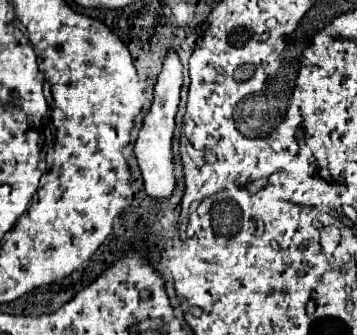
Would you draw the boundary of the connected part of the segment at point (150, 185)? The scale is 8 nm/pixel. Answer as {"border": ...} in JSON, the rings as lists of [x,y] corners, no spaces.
{"border":[[[174,49],[168,51],[162,63],[162,71],[158,75],[158,81],[154,85],[154,99],[150,109],[144,113],[142,127],[138,131],[138,139],[134,145],[134,155],[138,159],[138,165],[142,169],[144,187],[150,197],[168,199],[174,191],[174,165],[172,165],[172,133],[174,133],[174,117],[180,103],[180,87],[182,87],[182,63],[178,59],[178,53]]]}

